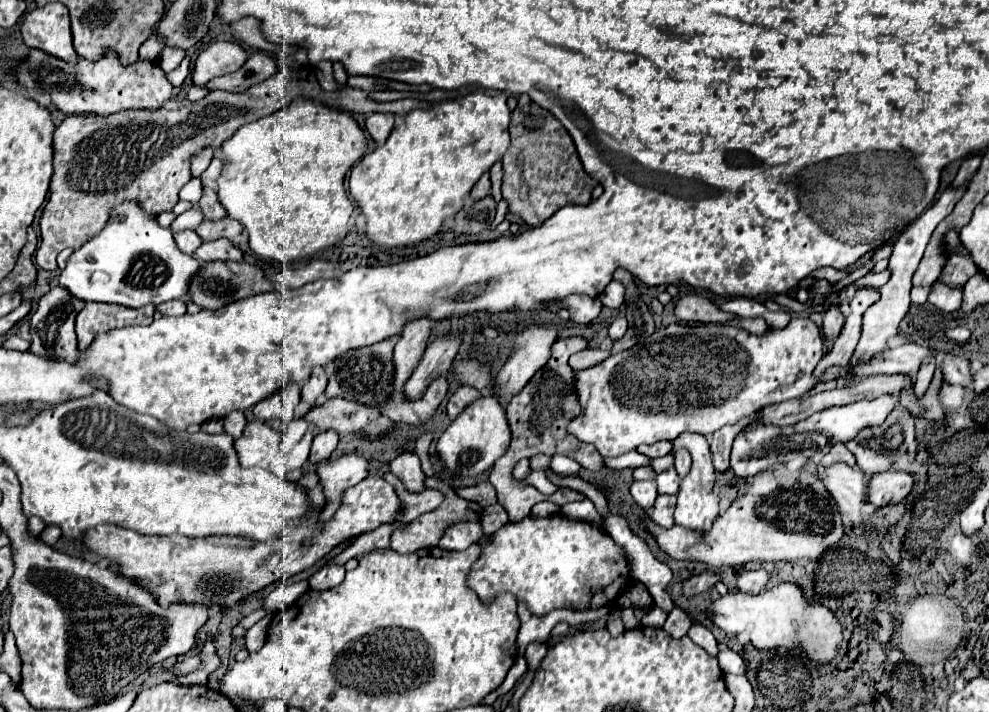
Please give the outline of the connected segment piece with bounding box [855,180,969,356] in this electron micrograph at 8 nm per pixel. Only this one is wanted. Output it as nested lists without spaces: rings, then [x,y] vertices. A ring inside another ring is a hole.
[[[965,180],[961,186],[947,186],[945,192],[941,192],[941,196],[901,234],[901,238],[895,242],[893,246],[893,254],[889,258],[889,270],[891,270],[891,280],[881,288],[881,298],[867,308],[867,312],[863,314],[863,334],[859,338],[859,344],[857,344],[857,350],[855,352],[861,352],[861,356],[873,356],[873,352],[881,352],[887,348],[887,338],[895,336],[897,334],[897,328],[899,328],[899,322],[903,320],[903,316],[907,314],[909,310],[909,292],[911,292],[911,276],[915,274],[919,262],[921,262],[921,256],[929,244],[929,238],[933,234],[933,230],[937,228],[939,222],[943,222],[955,208],[955,204],[961,200],[961,196],[965,194],[969,186],[969,180]]]

